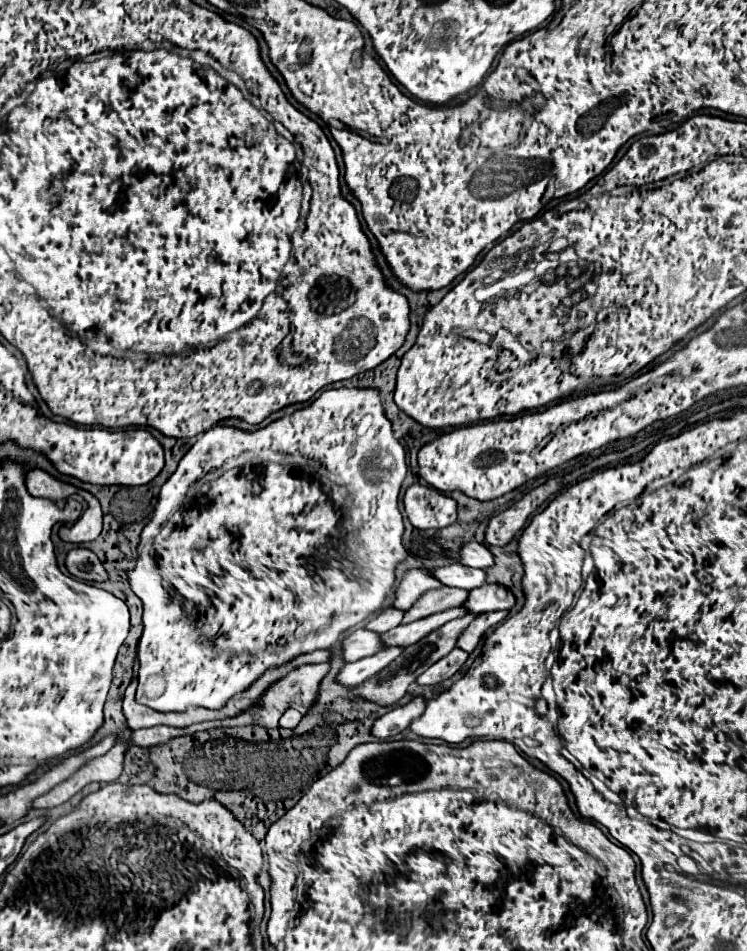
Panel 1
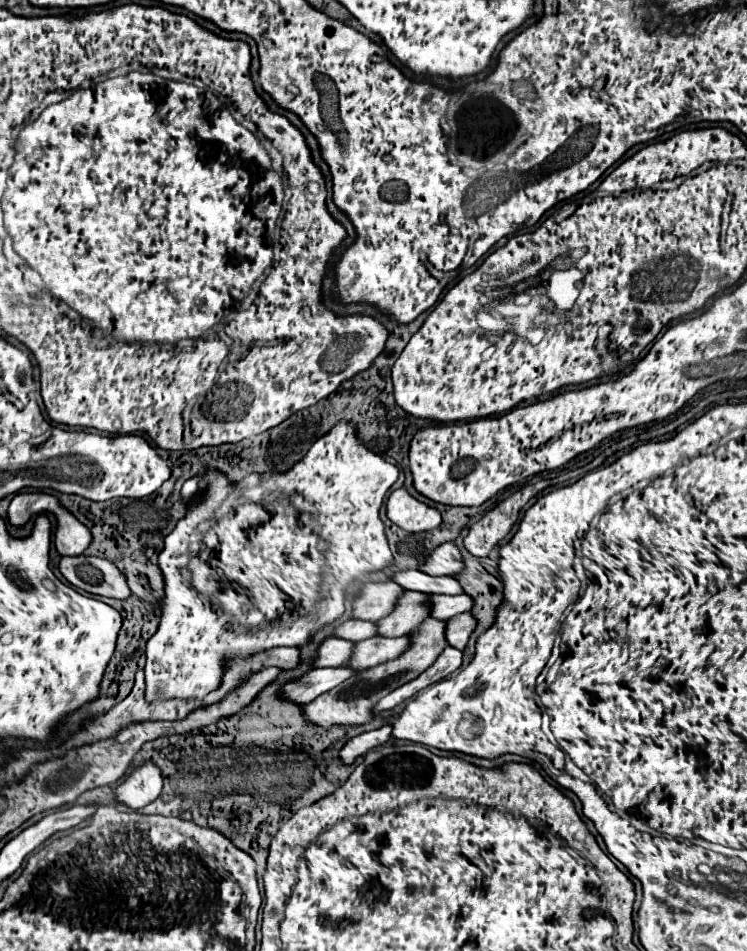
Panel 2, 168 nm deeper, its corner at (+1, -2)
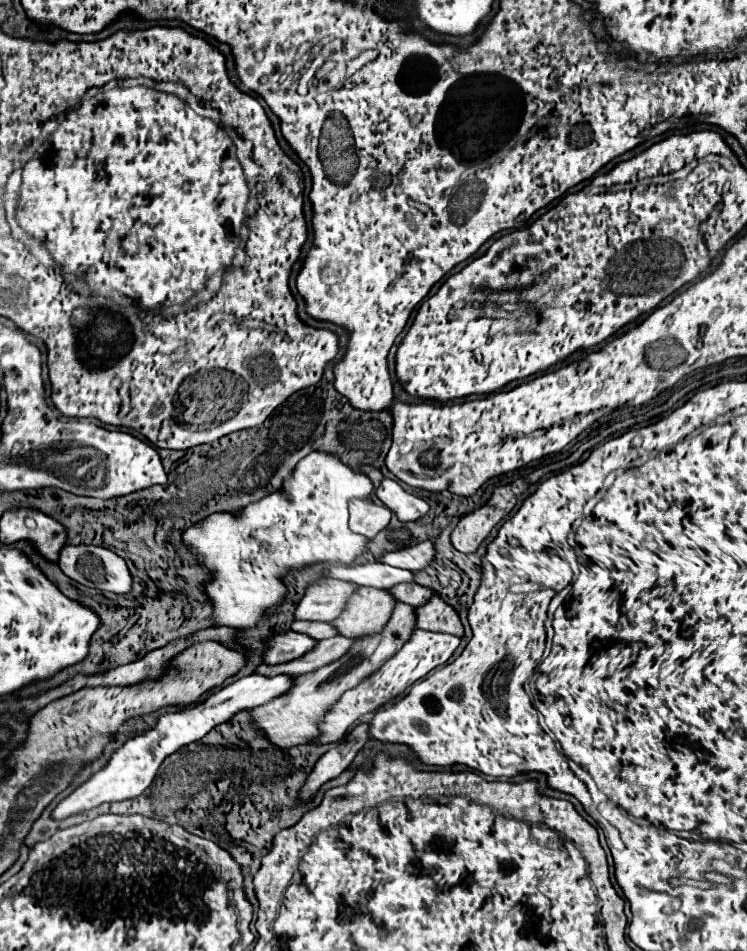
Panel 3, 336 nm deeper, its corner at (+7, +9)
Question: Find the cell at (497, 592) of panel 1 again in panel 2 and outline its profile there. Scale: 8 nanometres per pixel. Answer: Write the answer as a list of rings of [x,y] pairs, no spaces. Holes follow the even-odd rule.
[[[456,594],[456,596],[428,596],[428,606],[430,606],[430,616],[438,620],[448,620],[450,616],[470,612],[474,606],[474,600],[466,594]]]

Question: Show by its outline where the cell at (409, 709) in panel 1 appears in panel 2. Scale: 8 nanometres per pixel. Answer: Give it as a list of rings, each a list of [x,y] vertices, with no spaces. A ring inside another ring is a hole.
[[[386,724],[386,726],[378,728],[378,730],[364,732],[364,734],[360,734],[360,736],[350,738],[350,740],[346,742],[346,746],[340,750],[340,760],[342,760],[342,764],[346,764],[346,766],[352,764],[354,758],[364,756],[364,754],[370,752],[372,748],[388,742],[390,736],[392,736],[392,728]]]

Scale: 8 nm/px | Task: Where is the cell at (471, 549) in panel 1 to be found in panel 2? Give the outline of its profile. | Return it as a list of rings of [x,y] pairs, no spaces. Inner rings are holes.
[[[448,542],[448,544],[438,546],[428,556],[428,560],[418,566],[418,570],[430,576],[456,576],[464,570],[464,562],[458,548],[452,542]]]

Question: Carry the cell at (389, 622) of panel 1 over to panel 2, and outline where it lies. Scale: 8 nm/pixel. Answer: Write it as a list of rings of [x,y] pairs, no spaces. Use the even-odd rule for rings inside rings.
[[[348,620],[344,624],[340,624],[334,632],[334,638],[342,638],[348,642],[360,642],[366,638],[376,636],[376,624],[374,622],[360,622],[360,620]]]

